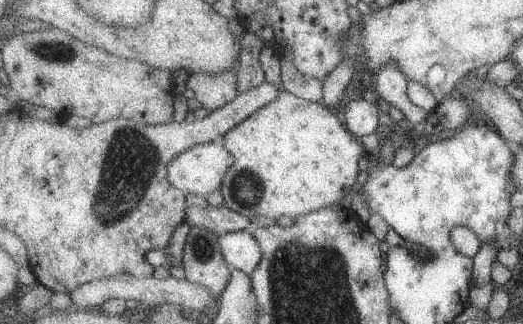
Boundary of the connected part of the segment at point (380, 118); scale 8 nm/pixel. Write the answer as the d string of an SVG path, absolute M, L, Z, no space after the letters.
M352 95L344 106L344 119L347 129L358 138L376 133L378 125L386 121L384 113L378 109L378 103L368 103Z

